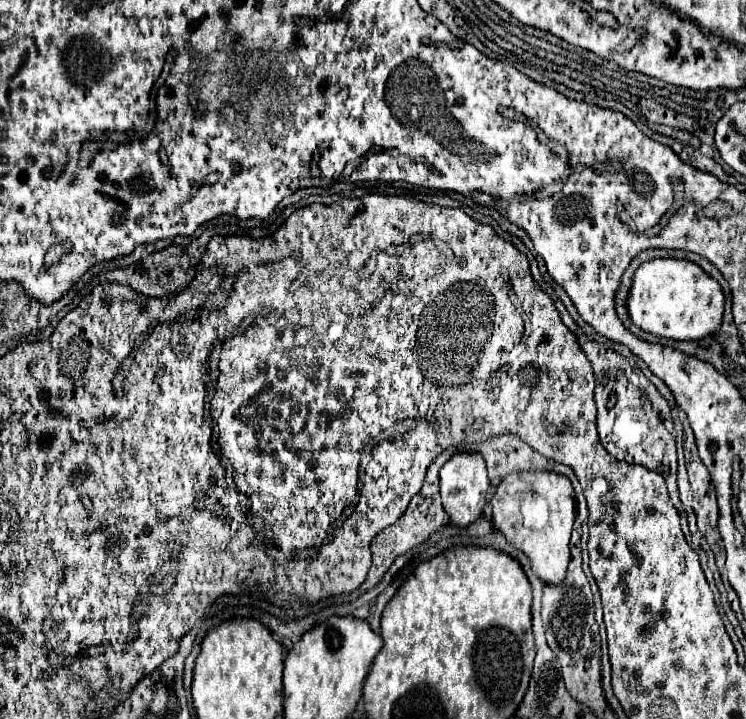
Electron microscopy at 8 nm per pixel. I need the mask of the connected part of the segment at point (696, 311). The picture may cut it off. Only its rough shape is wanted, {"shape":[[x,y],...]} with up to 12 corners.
{"shape":[[696,263],[638,267],[636,327],[700,341],[722,325],[724,291]]}

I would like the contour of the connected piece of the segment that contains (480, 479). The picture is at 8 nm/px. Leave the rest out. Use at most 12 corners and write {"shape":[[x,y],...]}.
{"shape":[[456,453],[440,469],[442,505],[458,527],[486,505],[480,453]]}

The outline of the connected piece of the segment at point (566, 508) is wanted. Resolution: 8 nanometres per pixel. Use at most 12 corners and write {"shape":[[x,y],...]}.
{"shape":[[520,471],[492,523],[548,585],[566,577],[576,519],[568,477]]}

